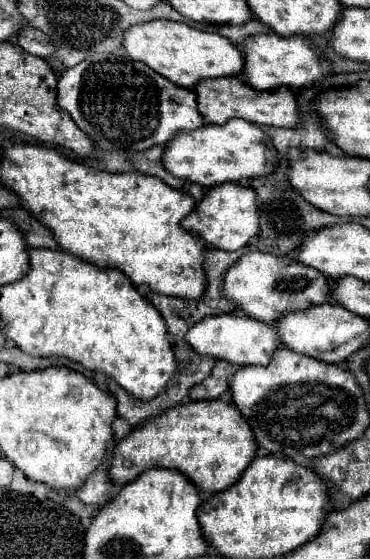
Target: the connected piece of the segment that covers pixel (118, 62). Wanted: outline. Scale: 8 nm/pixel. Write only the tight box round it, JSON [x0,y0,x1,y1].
[56,53,204,151]

